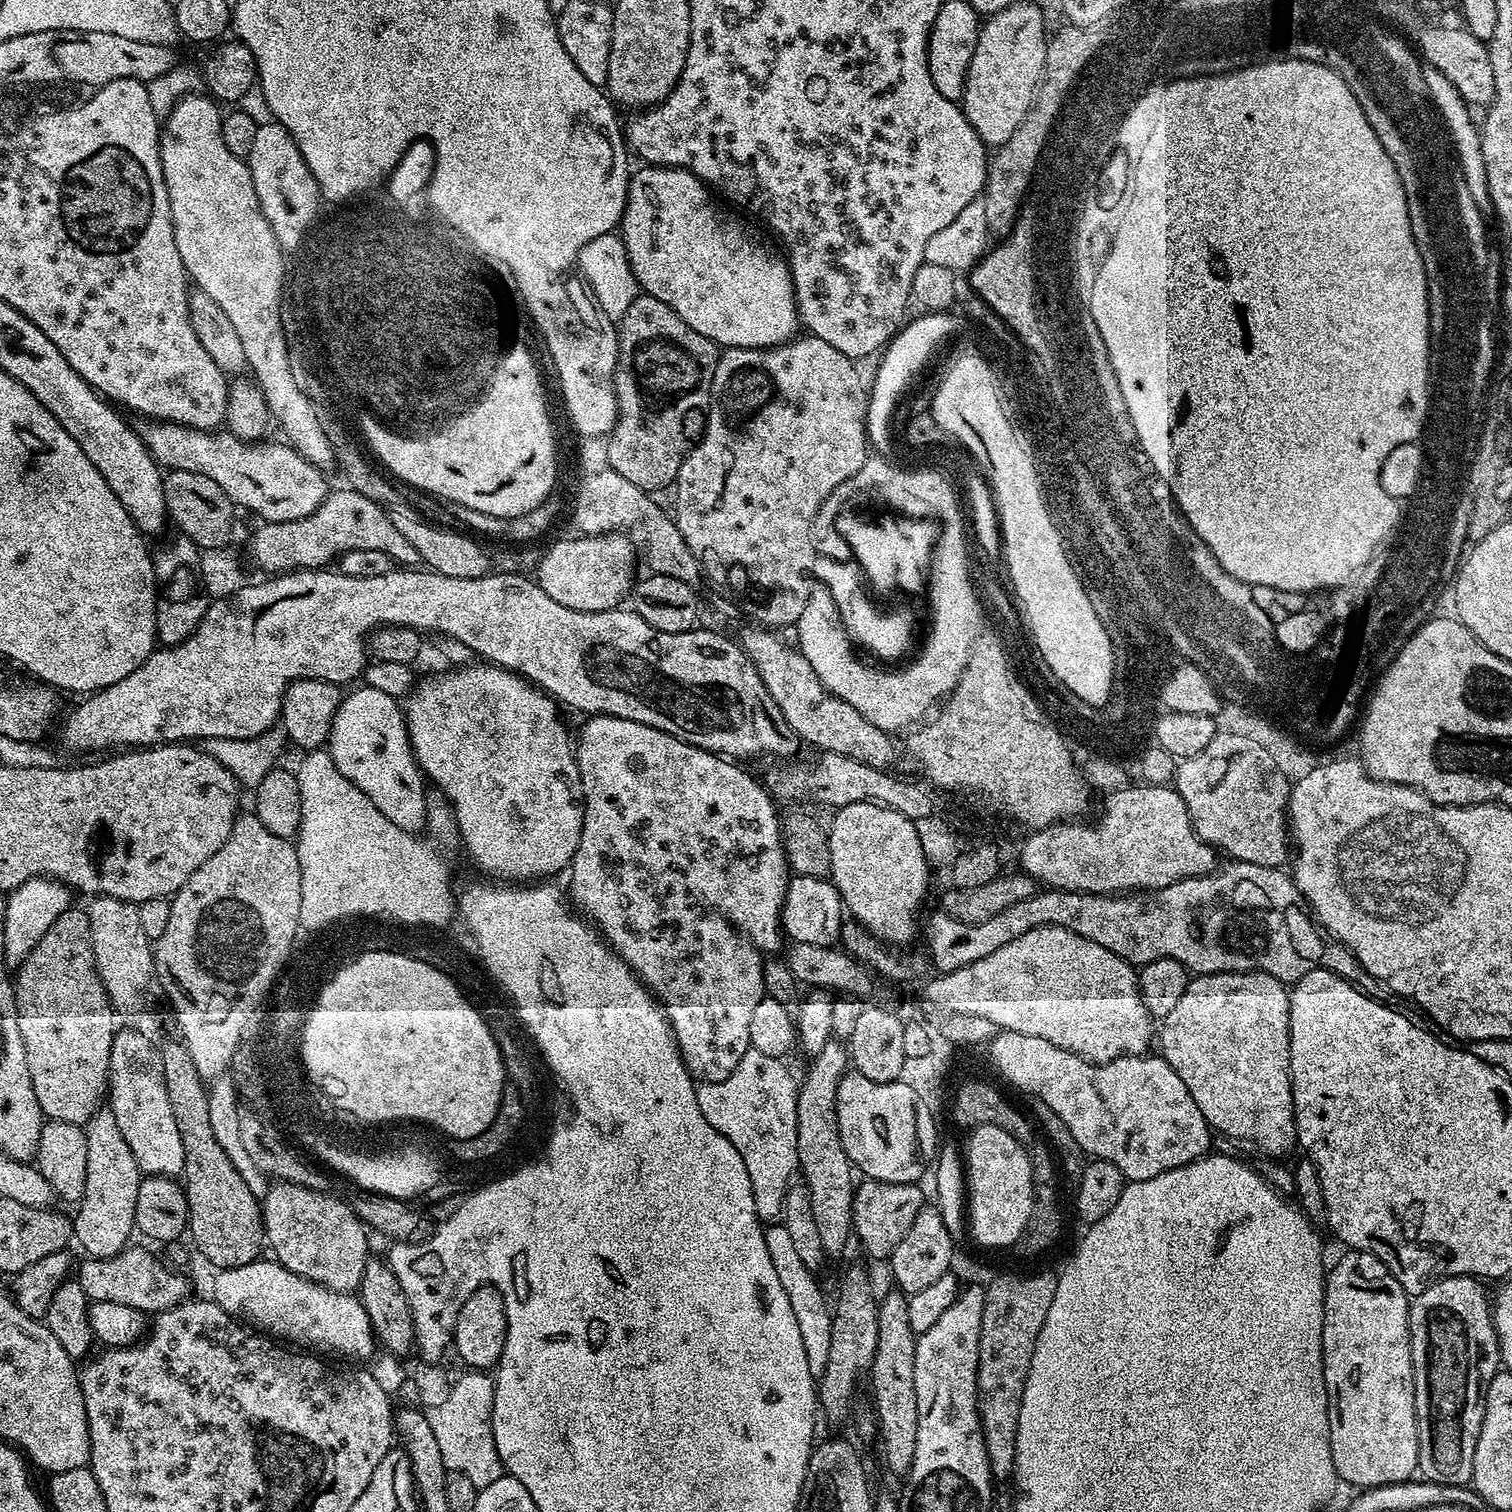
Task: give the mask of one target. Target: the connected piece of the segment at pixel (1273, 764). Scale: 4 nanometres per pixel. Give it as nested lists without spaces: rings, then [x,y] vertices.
[[[1217,732],[1210,746],[1197,756],[1185,756],[1177,763],[1174,787],[1186,802],[1193,830],[1213,848],[1224,852],[1233,861],[1250,862],[1254,866],[1283,869],[1290,860],[1290,825],[1288,822],[1288,793],[1290,780],[1280,769],[1281,761],[1271,751],[1252,738]]]

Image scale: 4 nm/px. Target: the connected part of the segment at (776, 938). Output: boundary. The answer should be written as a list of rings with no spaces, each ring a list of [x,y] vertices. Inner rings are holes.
[[[589,715],[585,720],[588,721],[581,726],[580,740],[578,736],[578,743],[574,748],[580,771],[580,788],[584,791],[584,825],[578,850],[566,872],[567,895],[571,903],[608,941],[609,948],[623,958],[625,964],[640,977],[644,987],[660,1001],[664,1013],[668,1015],[668,1025],[672,1027],[672,1032],[676,1036],[680,1056],[693,1080],[701,1084],[722,1082],[724,1078],[729,1078],[748,1048],[753,1047],[750,1017],[754,1014],[754,1006],[758,1006],[758,1002],[766,995],[763,986],[762,956],[756,953],[754,945],[747,944],[732,929],[732,924],[737,924],[764,954],[775,953],[775,948],[779,946],[780,940],[782,941],[780,911],[784,909],[790,869],[784,853],[782,820],[779,815],[776,817],[777,801],[757,777],[755,780],[746,769],[736,765],[739,763],[721,758],[715,752],[687,744],[679,736],[672,736],[669,732],[663,732],[654,726],[630,722],[617,716]]]

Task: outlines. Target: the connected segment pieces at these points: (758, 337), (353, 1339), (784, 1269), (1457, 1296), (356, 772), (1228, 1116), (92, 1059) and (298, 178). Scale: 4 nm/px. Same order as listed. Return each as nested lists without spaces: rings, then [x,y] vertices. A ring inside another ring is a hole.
[[[644,166],[641,169],[641,172],[633,171],[631,173],[624,216],[620,219],[618,229],[618,235],[624,241],[625,252],[639,287],[647,295],[669,304],[678,314],[678,318],[682,318],[682,322],[686,322],[686,326],[698,330],[698,334],[710,338],[718,346],[724,348],[775,348],[777,344],[787,344],[789,340],[793,339],[801,327],[801,322],[800,315],[796,313],[796,291],[792,285],[792,269],[788,267],[787,259],[779,251],[777,251],[778,253],[771,252],[738,217],[723,212],[712,201],[713,193],[710,191],[709,185],[697,178],[687,168]]]
[[[261,1258],[237,1268],[221,1268],[215,1275],[211,1299],[222,1310],[255,1326],[261,1333],[284,1342],[293,1340],[296,1343],[293,1345],[320,1354],[333,1352],[336,1356],[352,1360],[348,1362],[364,1362],[360,1360],[369,1355],[368,1360],[373,1355],[372,1323],[355,1295],[335,1292],[326,1286],[315,1284],[312,1280],[286,1270],[272,1258]]]
[[[782,1222],[769,1223],[764,1229],[766,1250],[770,1250],[770,1262],[774,1262],[774,1271],[782,1281],[782,1290],[786,1290],[786,1298],[794,1309],[794,1318],[798,1322],[798,1330],[802,1334],[802,1346],[806,1346],[806,1362],[810,1362],[810,1374],[814,1378],[822,1376],[826,1370],[826,1362],[830,1361],[830,1340],[833,1309],[830,1300],[824,1297],[820,1289],[817,1273],[802,1263],[790,1239],[790,1230]]]
[[[1445,1276],[1411,1301],[1408,1329],[1418,1426],[1418,1472],[1435,1484],[1467,1485],[1484,1421],[1484,1395],[1501,1367],[1490,1292],[1474,1276]]]
[[[353,687],[353,692],[341,699],[332,719],[326,751],[332,755],[342,778],[354,782],[394,826],[415,833],[416,827],[419,829],[424,823],[426,780],[408,743],[404,708],[395,696],[382,694],[377,688],[359,687]]]
[[[1215,972],[1189,979],[1174,1010],[1158,1024],[1159,1055],[1186,1082],[1194,1106],[1202,1110],[1209,1128],[1236,1142],[1249,1140],[1268,1156],[1284,1156],[1297,1147],[1296,1115],[1292,1109],[1290,1074],[1289,989],[1264,972]]]
[[[69,906],[61,916],[56,919],[54,926],[42,934],[42,942],[34,946],[28,957],[24,959],[14,976],[14,983],[17,996],[17,1016],[19,1029],[22,1030],[22,1040],[25,1043],[27,1065],[30,1068],[30,1078],[33,1080],[34,1095],[38,1098],[38,1106],[41,1107],[43,1115],[48,1120],[58,1122],[70,1122],[81,1126],[88,1123],[88,1119],[97,1112],[106,1100],[108,1090],[108,1071],[110,1070],[110,1046],[114,1042],[118,1031],[117,1013],[114,1011],[112,1003],[108,1001],[108,995],[104,989],[104,984],[100,980],[100,975],[96,969],[96,959],[92,949],[92,935],[90,934],[90,922],[87,911],[76,909],[76,906]]]
[[[267,123],[260,124],[246,163],[254,182],[254,194],[258,194],[258,202],[262,206],[262,214],[266,222],[272,221],[270,229],[273,235],[279,236],[286,245],[296,244],[308,220],[314,218],[315,185],[311,176],[308,176],[309,167],[302,158],[302,150],[298,150],[292,135],[280,124]]]

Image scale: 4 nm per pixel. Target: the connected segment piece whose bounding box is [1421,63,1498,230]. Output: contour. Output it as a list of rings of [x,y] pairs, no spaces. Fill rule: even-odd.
[[[1425,63],[1421,72],[1423,81],[1428,87],[1428,95],[1431,97],[1436,112],[1442,117],[1447,133],[1451,137],[1456,159],[1459,160],[1462,174],[1465,176],[1466,187],[1470,190],[1471,201],[1476,205],[1485,229],[1492,230],[1492,227],[1497,227],[1498,219],[1494,202],[1491,201],[1490,186],[1487,185],[1486,165],[1483,162],[1482,150],[1480,149],[1480,132],[1477,121],[1472,121],[1469,105],[1464,102],[1458,90],[1451,84],[1450,79],[1442,74],[1441,70],[1436,69],[1434,65]]]

